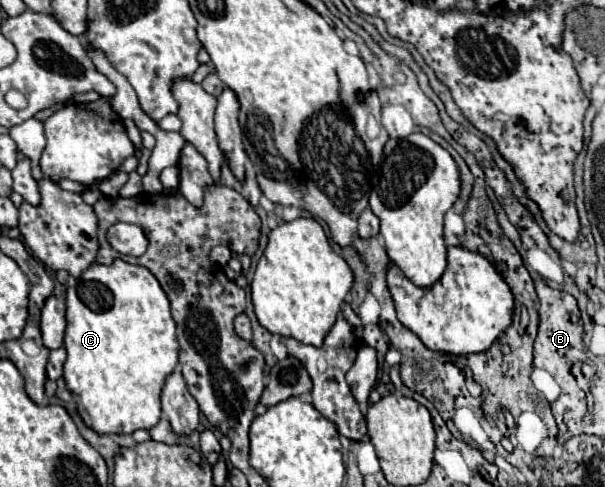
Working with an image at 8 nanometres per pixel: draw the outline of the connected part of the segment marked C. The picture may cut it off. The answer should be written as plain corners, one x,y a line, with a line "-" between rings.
115,260
111,266
103,266
103,264
91,264
85,274
81,274
77,278
75,284
69,284
67,288
67,296
65,296
65,302
67,302
67,330
65,330
65,350
67,350
67,360
65,360
65,372
63,372
63,378
65,378
65,386
67,390
75,396
77,400
77,412
79,416
83,418
83,422
93,428
95,432
99,434
131,434
139,428
145,428
145,430
151,430
159,418
161,418
161,388
165,384
165,378
175,370
177,366
177,350
179,350
179,344
177,344
177,338
175,338
175,320
171,316
171,310
169,310
169,300
163,292
163,288
159,286
157,278
145,268
145,266
135,266
135,264
127,264
123,260

